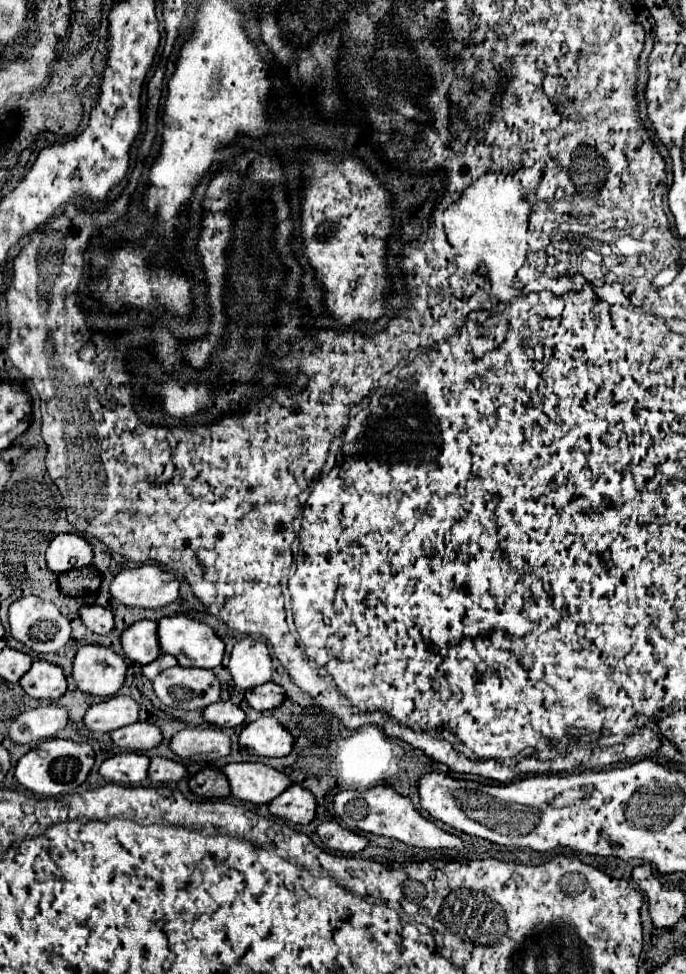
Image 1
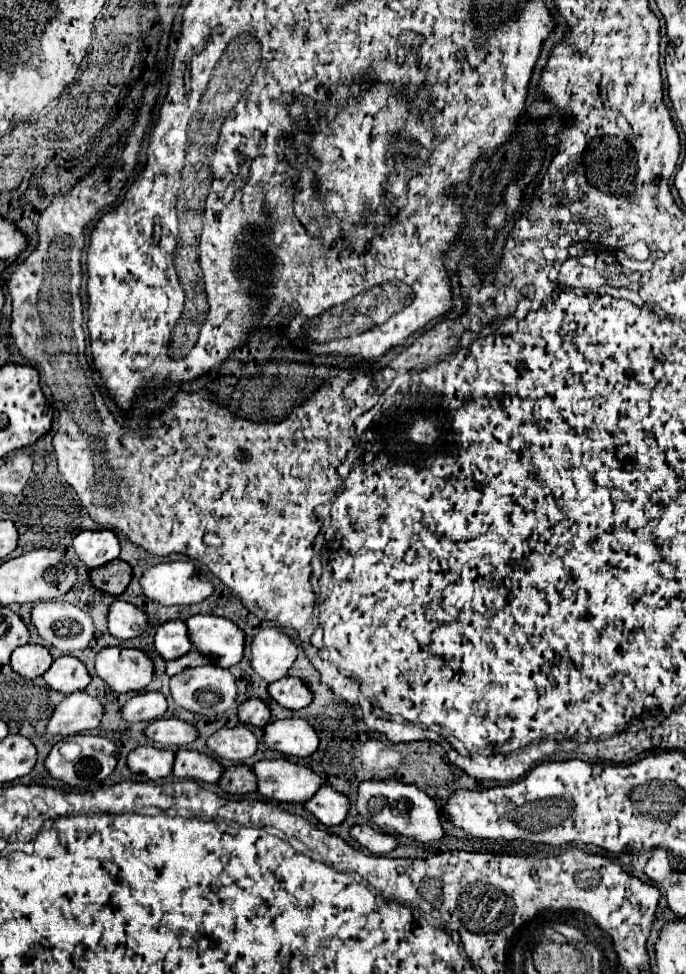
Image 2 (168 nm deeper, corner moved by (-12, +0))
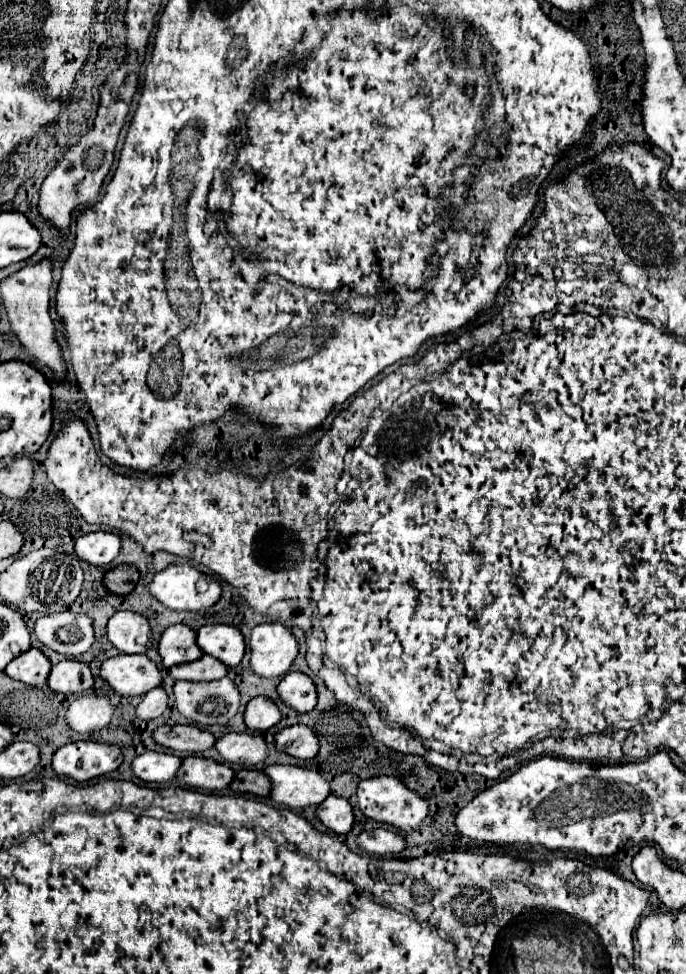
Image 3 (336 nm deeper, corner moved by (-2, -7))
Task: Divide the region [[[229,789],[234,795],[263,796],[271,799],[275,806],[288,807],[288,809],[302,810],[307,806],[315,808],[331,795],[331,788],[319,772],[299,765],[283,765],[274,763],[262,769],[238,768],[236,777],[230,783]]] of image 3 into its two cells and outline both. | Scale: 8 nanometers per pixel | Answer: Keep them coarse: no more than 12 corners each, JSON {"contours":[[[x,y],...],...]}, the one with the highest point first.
{"contours":[[[274,763],[271,804],[302,810],[331,795],[319,772]],[[238,768],[234,795],[269,797],[271,778],[262,768]]]}

